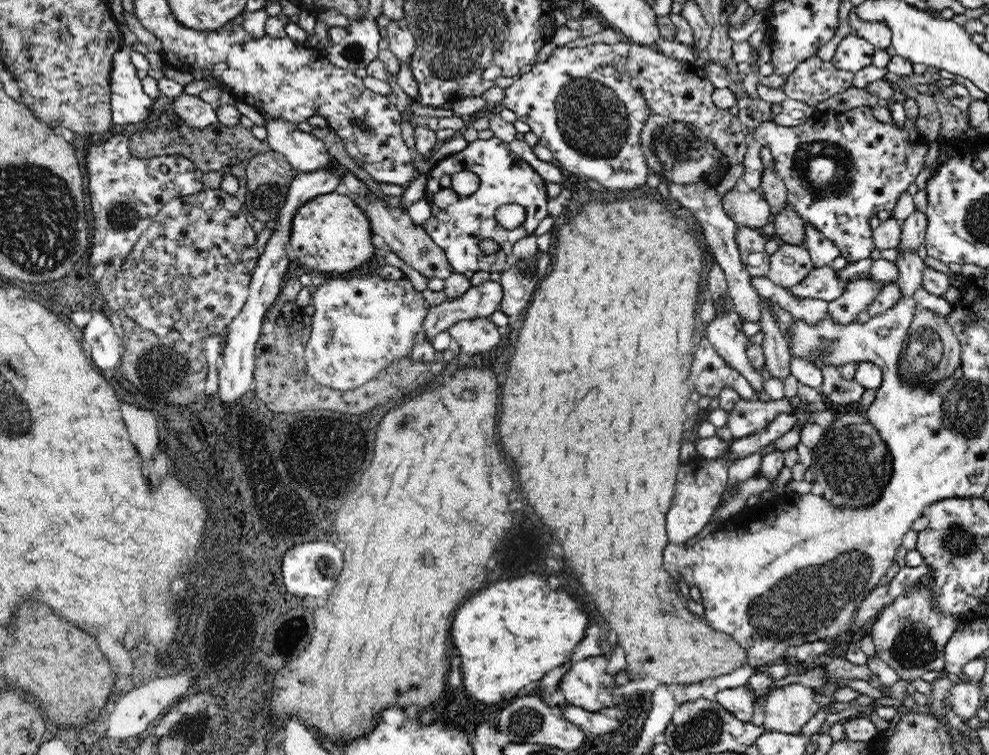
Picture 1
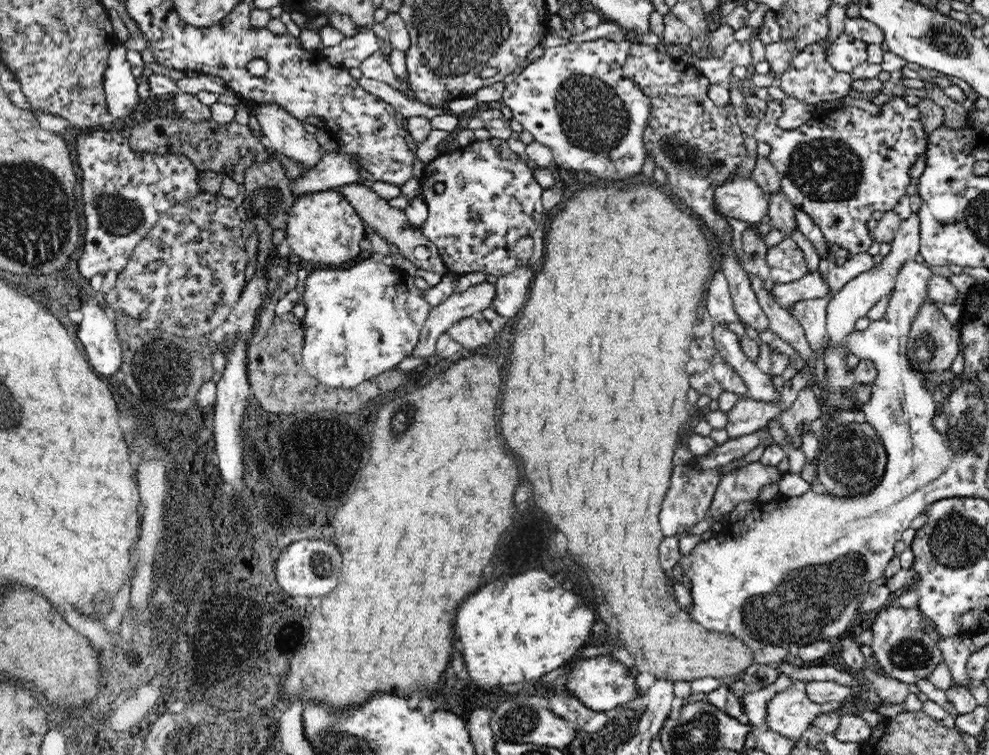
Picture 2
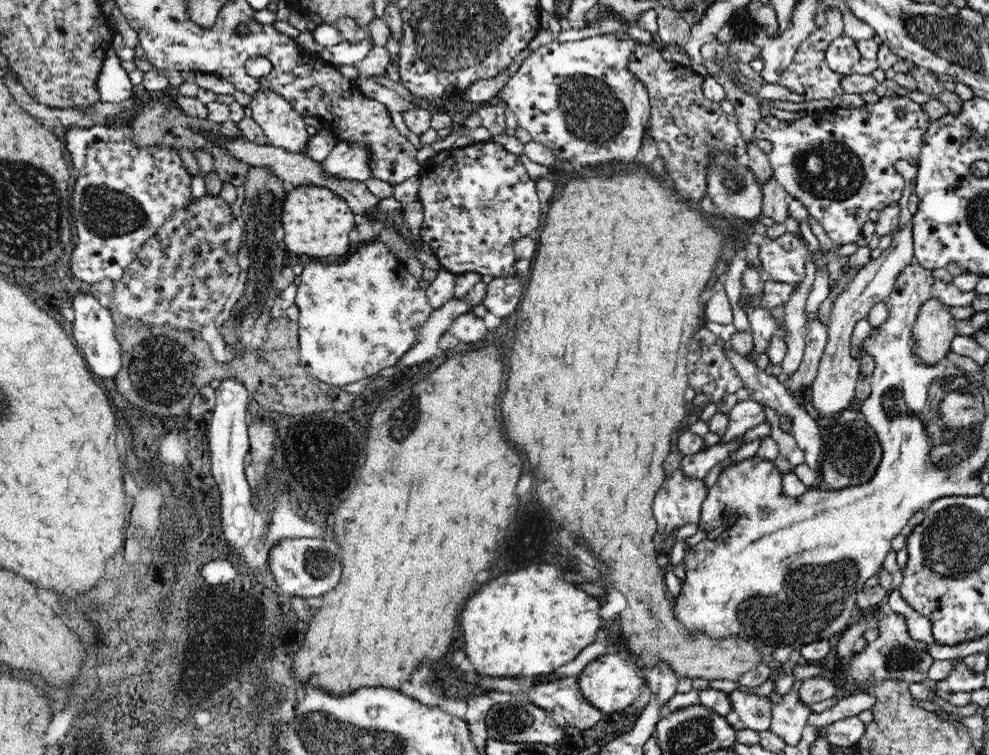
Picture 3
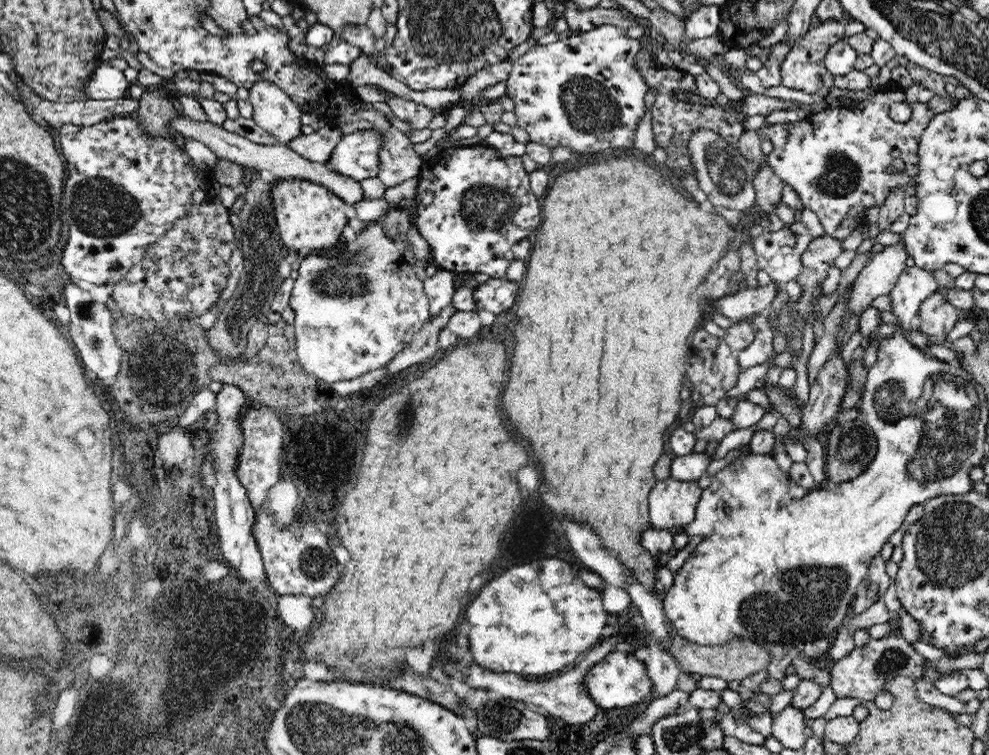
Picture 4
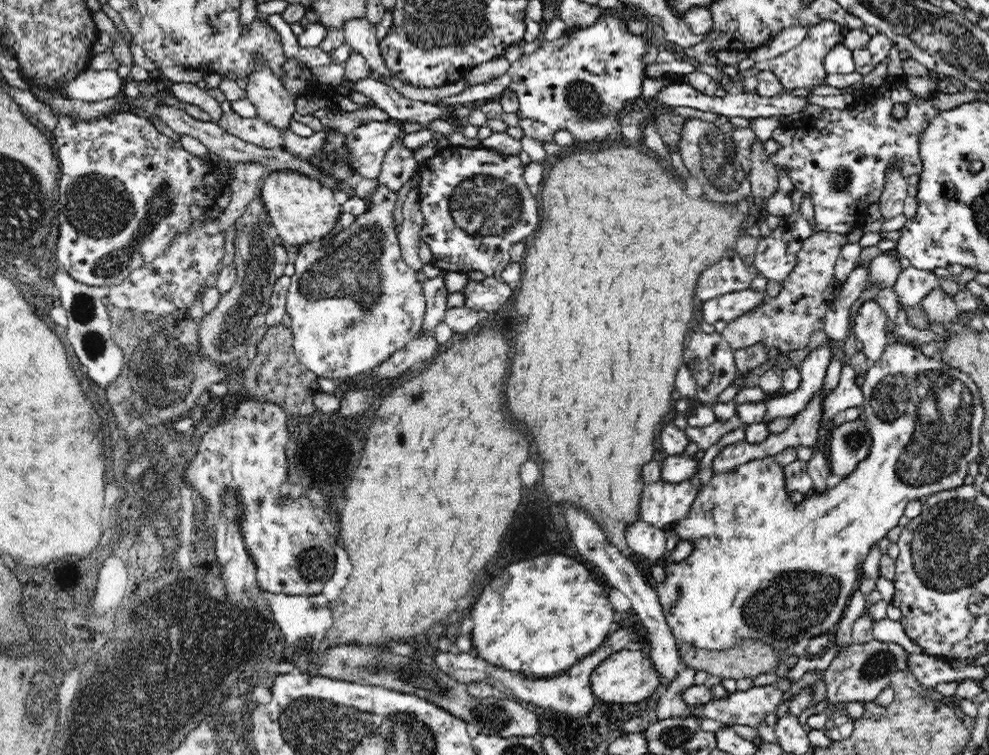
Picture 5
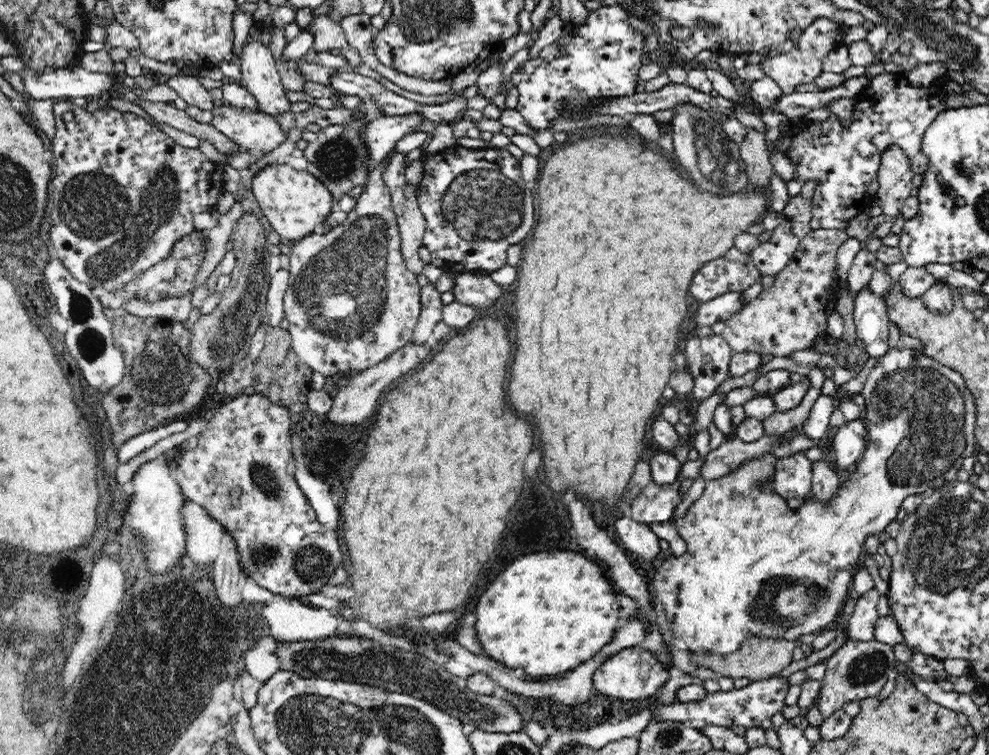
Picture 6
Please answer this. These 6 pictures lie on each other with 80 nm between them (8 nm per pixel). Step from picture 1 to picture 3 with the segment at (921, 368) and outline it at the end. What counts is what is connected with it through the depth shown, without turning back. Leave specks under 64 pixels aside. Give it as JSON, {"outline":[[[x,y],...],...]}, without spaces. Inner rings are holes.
{"outline":[[[932,297],[926,302],[923,302],[912,328],[915,346],[912,351],[916,353],[916,357],[918,357],[922,363],[925,365],[935,365],[946,356],[948,351],[952,350],[952,340],[954,340],[956,336],[954,333],[956,321],[950,313],[950,307],[942,303],[938,298]]]}

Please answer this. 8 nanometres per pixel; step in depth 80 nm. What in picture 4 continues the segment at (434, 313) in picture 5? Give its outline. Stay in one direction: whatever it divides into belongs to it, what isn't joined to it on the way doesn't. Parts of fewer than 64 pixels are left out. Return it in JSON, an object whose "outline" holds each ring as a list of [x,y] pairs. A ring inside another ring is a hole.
{"outline":[[[438,268],[436,274],[426,278],[423,282],[423,289],[426,296],[429,298],[430,316],[436,318],[440,314],[442,308],[446,308],[451,304],[454,296],[453,280],[455,273]]]}

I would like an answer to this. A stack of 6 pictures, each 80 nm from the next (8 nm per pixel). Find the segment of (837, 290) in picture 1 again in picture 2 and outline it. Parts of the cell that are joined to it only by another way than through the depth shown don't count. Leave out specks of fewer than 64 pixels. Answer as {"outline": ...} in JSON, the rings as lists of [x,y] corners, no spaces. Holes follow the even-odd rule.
{"outline":[[[818,270],[806,273],[800,280],[769,285],[772,298],[784,308],[801,300],[825,297],[830,289],[827,281],[820,277]]]}

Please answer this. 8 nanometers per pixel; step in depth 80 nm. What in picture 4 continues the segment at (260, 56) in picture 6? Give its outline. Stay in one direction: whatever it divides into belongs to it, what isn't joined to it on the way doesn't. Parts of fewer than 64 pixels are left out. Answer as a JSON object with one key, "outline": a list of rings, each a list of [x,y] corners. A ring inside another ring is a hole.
{"outline":[[[258,81],[249,92],[249,101],[253,106],[253,120],[270,135],[274,135],[278,145],[288,145],[292,139],[303,135],[301,128],[304,125],[300,120],[303,112],[300,111],[297,103],[278,86],[273,85],[273,82]]]}

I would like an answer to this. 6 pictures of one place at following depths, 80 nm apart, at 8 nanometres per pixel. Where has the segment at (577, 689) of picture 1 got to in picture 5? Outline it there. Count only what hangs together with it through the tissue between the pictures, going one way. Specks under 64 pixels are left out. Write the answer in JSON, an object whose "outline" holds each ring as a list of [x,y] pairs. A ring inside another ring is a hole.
{"outline":[[[622,649],[610,654],[596,667],[591,674],[590,685],[597,701],[636,704],[649,699],[656,690],[661,690],[661,679],[648,655],[639,650]]]}

